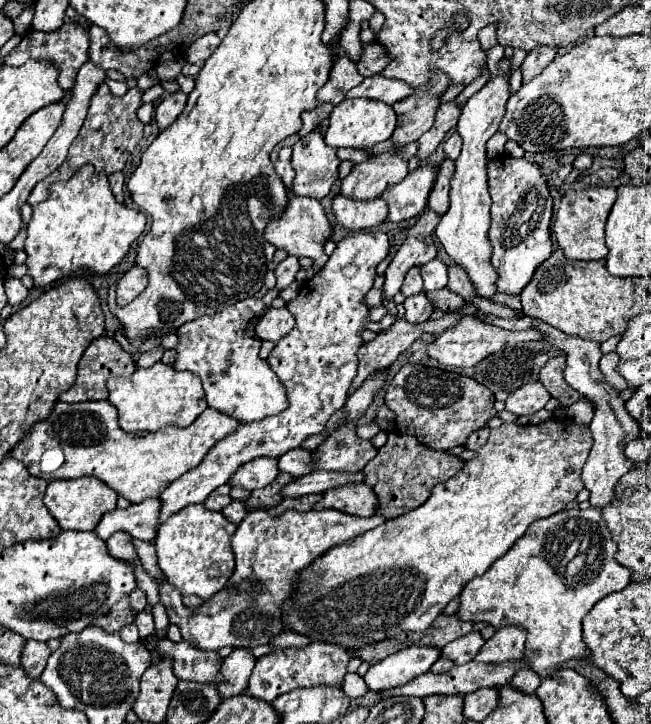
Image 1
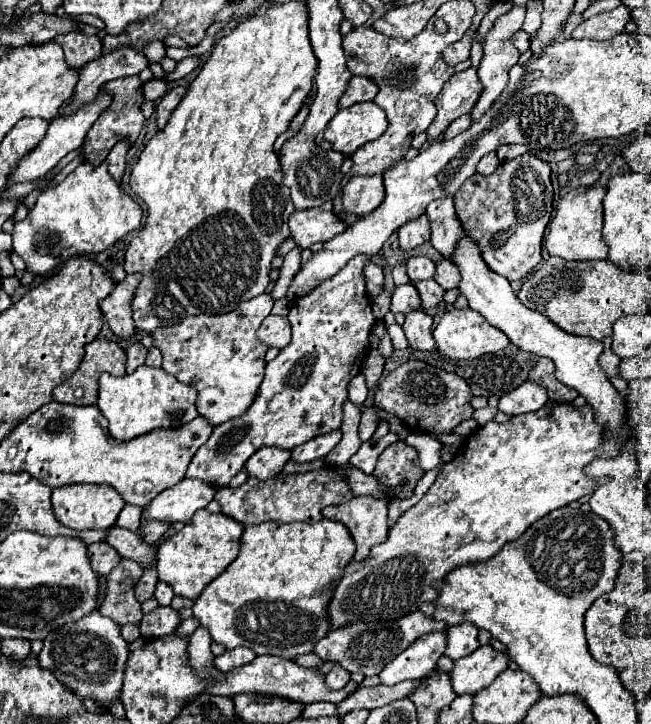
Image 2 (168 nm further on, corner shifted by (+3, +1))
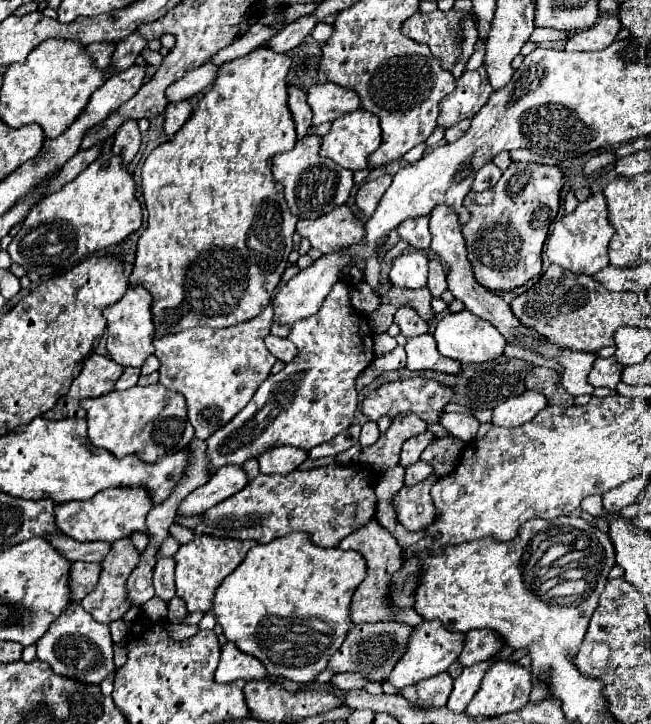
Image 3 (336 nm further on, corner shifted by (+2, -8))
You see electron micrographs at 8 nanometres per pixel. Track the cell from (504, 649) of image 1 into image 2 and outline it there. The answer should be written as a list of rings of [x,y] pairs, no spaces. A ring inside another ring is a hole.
[[[483,645],[471,655],[455,661],[451,671],[451,685],[457,695],[475,695],[483,687],[507,669],[507,655],[495,651],[491,645]]]

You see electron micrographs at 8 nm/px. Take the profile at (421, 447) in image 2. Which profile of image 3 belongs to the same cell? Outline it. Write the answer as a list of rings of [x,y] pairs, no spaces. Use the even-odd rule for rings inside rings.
[[[430,474],[426,480],[414,484],[414,486],[404,486],[402,490],[398,490],[394,496],[392,496],[392,508],[394,512],[398,514],[398,520],[404,524],[404,528],[412,530],[412,532],[418,532],[418,530],[424,530],[428,528],[434,518],[436,518],[436,508],[432,504],[432,498],[430,498],[430,488],[436,484],[436,474]]]

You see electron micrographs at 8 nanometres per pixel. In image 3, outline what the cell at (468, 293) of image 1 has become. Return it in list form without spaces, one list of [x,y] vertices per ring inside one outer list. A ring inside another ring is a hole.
[[[430,260],[430,276],[428,276],[428,288],[434,298],[440,298],[446,290],[446,274],[442,270],[442,264],[438,260]]]

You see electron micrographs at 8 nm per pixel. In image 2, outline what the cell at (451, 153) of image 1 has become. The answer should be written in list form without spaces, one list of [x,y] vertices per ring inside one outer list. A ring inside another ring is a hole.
[[[467,113],[467,115],[463,115],[463,117],[455,119],[455,121],[447,127],[447,131],[445,131],[443,135],[445,135],[445,139],[453,139],[453,137],[455,137],[455,135],[459,135],[461,131],[469,129],[469,125],[471,125],[471,115]]]

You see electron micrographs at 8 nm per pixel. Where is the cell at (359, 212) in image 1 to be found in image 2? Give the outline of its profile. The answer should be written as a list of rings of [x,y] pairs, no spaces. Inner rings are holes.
[[[383,175],[351,177],[343,189],[343,207],[347,213],[363,217],[373,211],[383,197]]]

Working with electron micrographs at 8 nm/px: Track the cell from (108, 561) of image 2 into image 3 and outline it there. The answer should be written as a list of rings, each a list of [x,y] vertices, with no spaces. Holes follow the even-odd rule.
[[[74,562],[70,568],[70,586],[72,586],[72,600],[80,602],[86,594],[90,594],[96,584],[98,584],[98,576],[100,576],[102,566],[98,562]]]

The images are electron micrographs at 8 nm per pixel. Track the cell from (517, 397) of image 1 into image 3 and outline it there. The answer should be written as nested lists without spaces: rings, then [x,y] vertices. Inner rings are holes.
[[[526,390],[524,394],[510,398],[510,400],[502,402],[500,406],[496,406],[494,416],[492,416],[492,424],[516,428],[516,426],[530,422],[546,406],[548,406],[548,400],[544,398],[544,394]]]

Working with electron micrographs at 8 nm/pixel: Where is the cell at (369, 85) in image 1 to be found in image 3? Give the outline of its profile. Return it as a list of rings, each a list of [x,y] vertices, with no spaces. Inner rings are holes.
[[[326,82],[310,88],[308,104],[314,112],[314,118],[312,118],[314,126],[324,122],[334,122],[336,118],[360,108],[358,94],[348,88],[336,86],[334,82]]]

